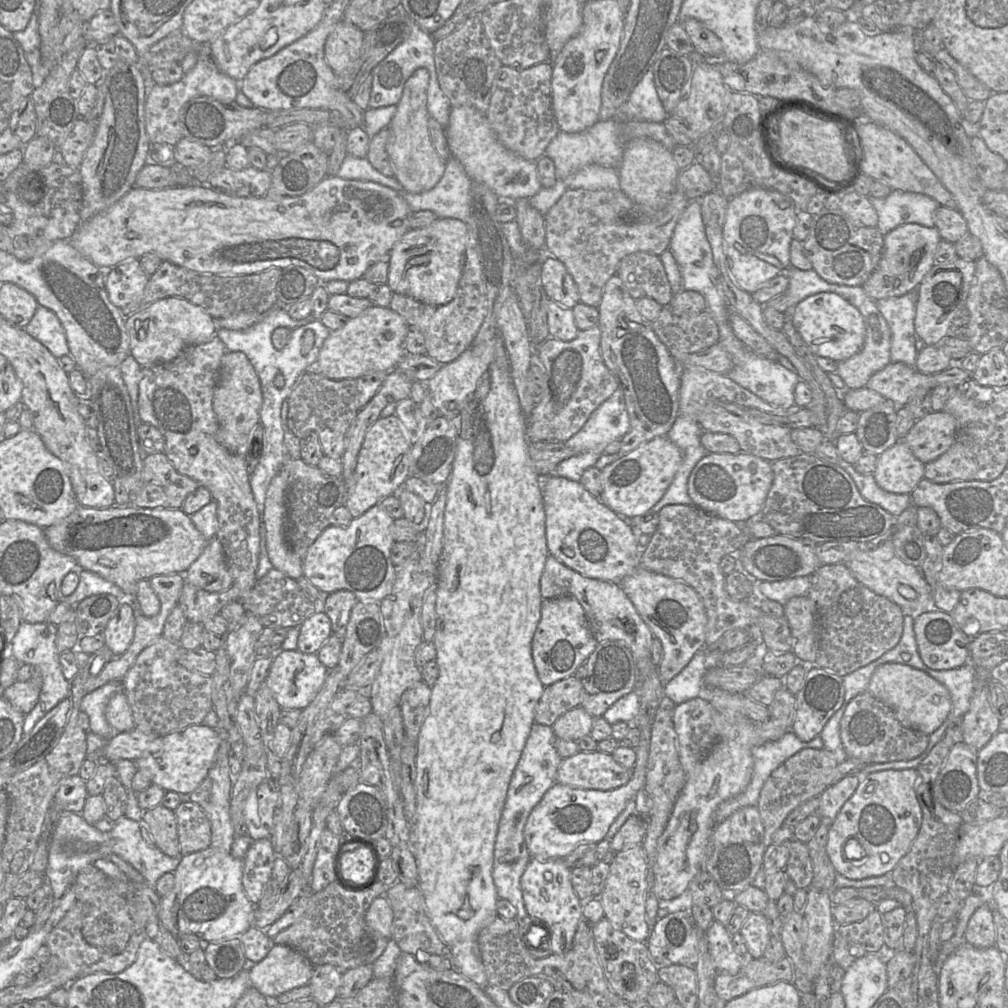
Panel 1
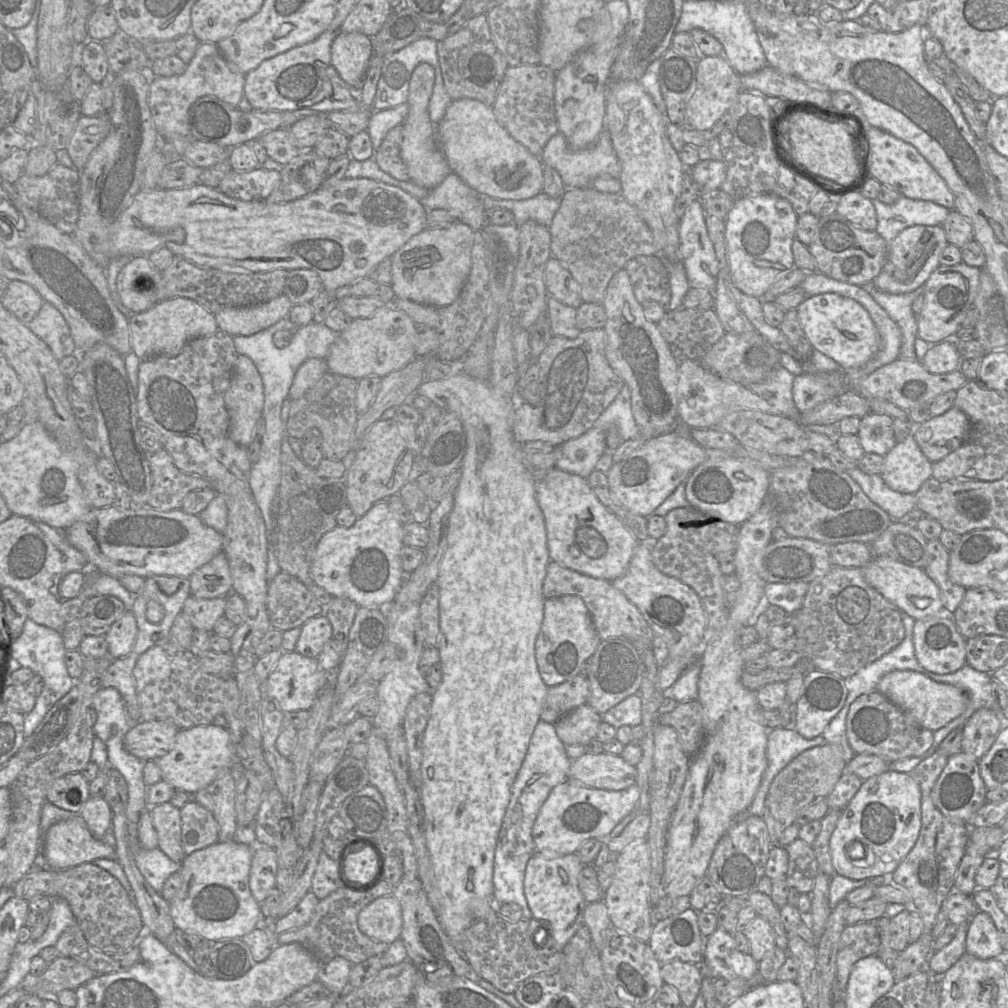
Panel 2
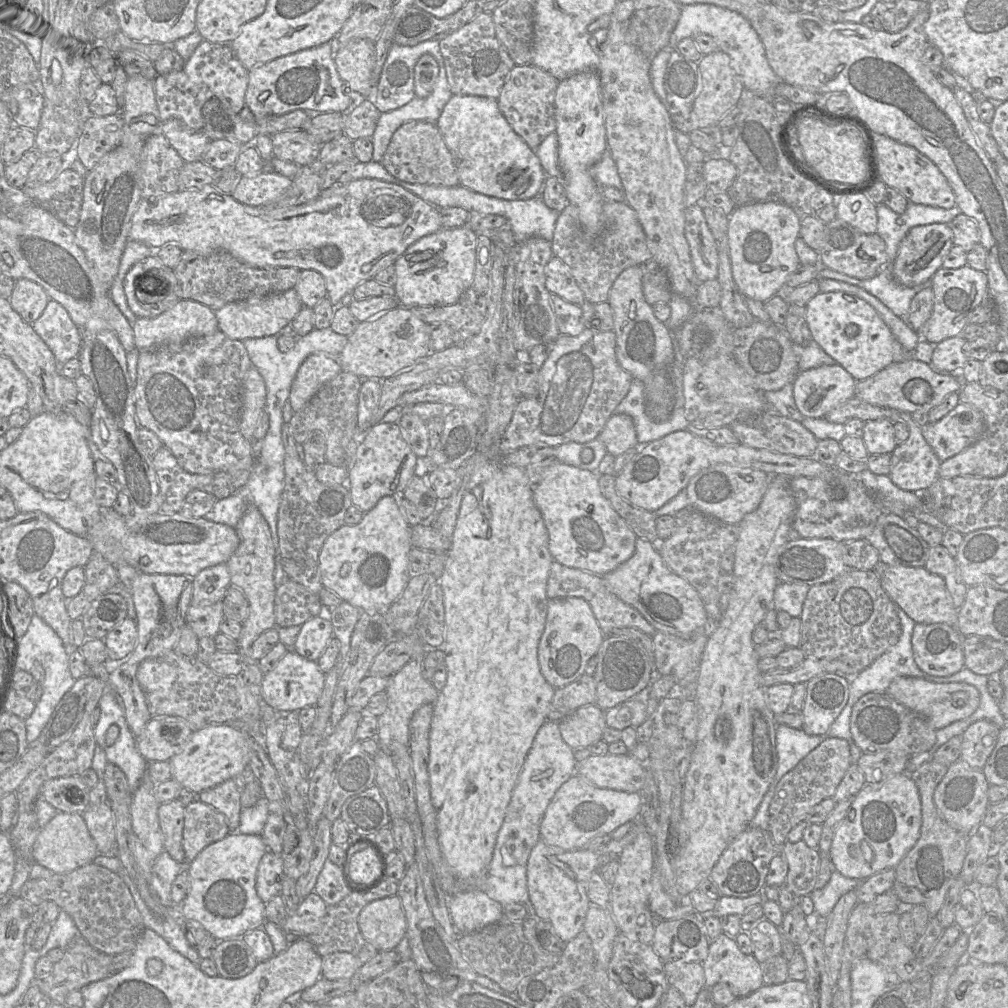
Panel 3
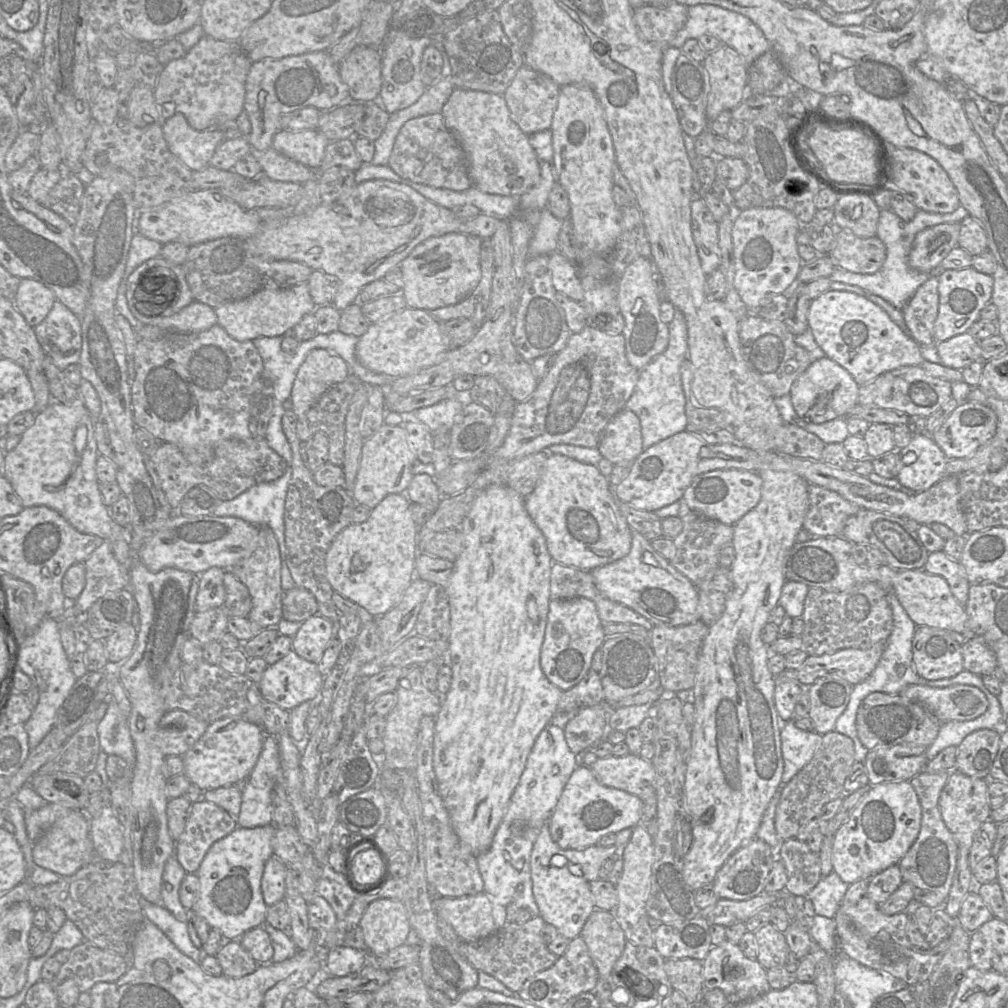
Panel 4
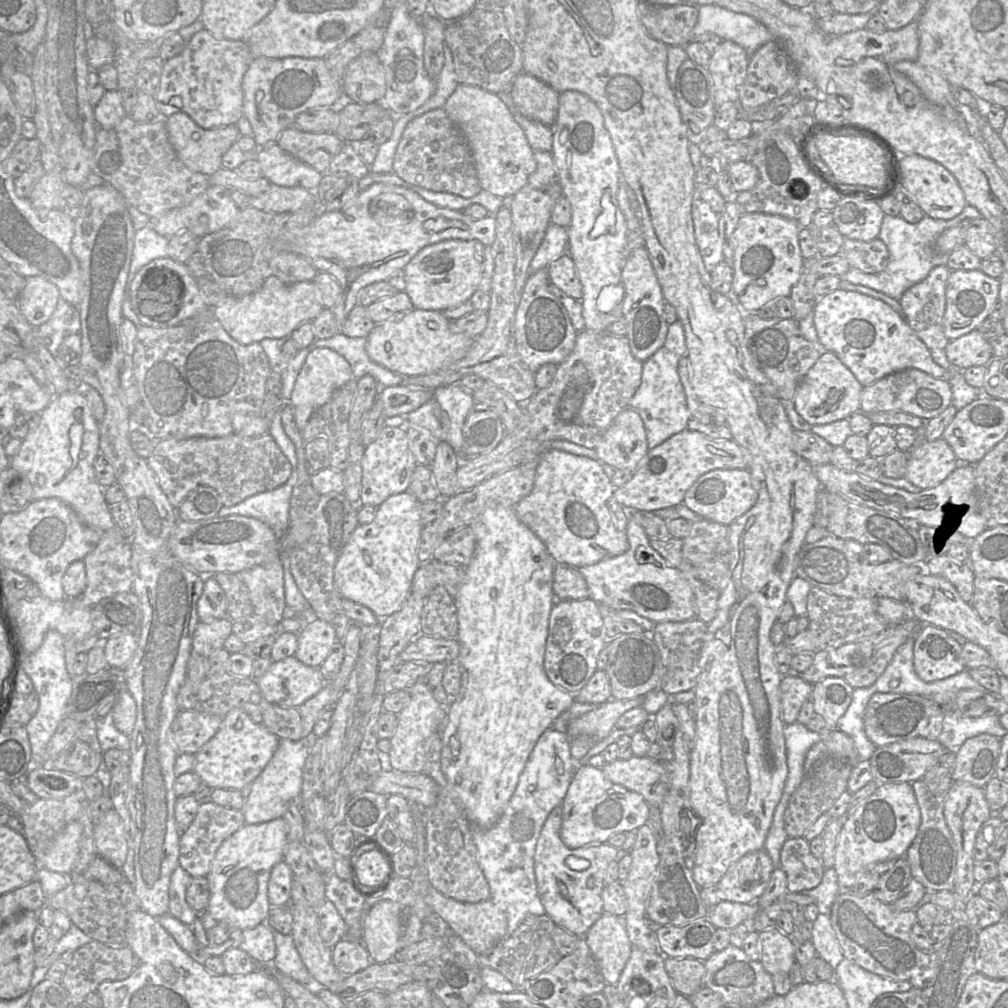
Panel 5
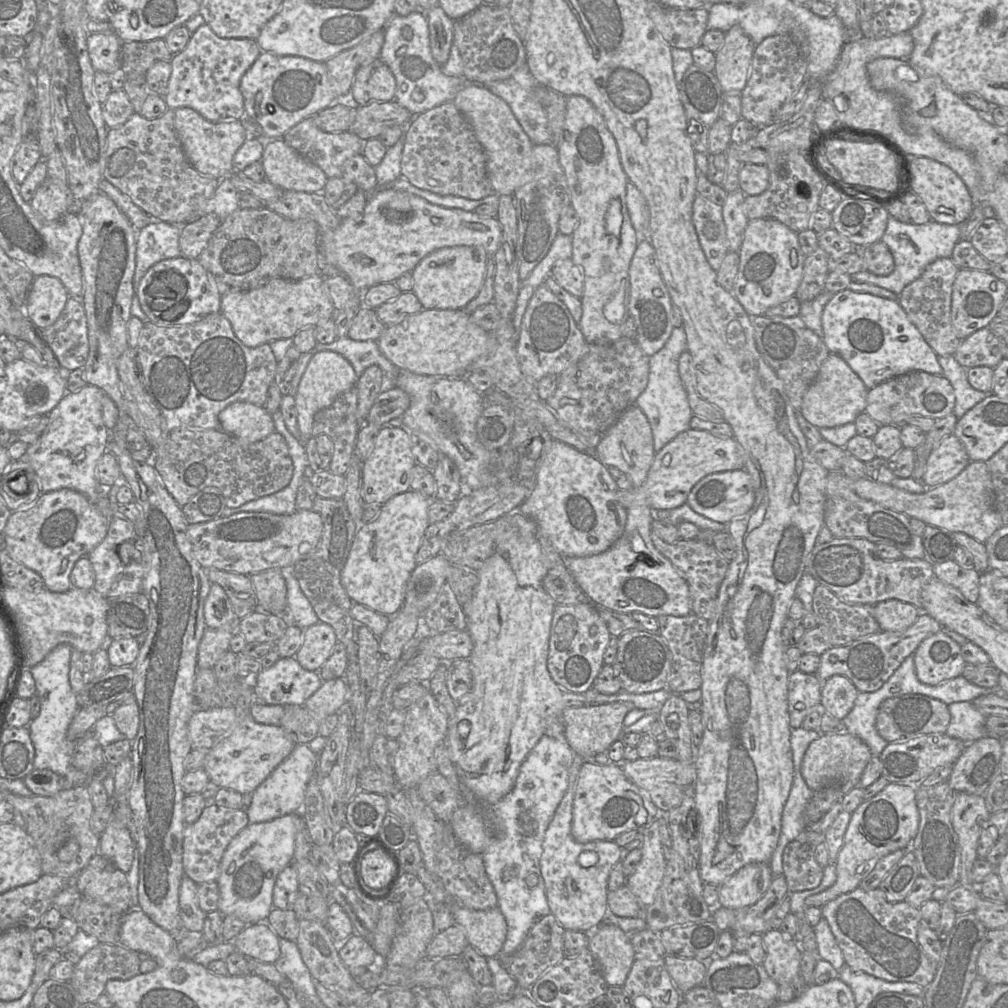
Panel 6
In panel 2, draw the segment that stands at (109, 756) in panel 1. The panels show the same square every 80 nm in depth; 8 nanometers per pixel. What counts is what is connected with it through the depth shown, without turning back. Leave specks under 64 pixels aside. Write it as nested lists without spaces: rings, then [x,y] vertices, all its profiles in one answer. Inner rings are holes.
[[[170,721],[135,722],[124,737],[124,747],[147,762],[165,755],[173,746],[179,728]]]

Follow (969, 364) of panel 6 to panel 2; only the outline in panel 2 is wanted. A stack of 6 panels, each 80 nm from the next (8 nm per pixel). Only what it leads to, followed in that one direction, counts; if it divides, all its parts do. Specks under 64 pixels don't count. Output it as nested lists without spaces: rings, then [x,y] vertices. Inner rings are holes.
[[[943,340],[931,346],[921,362],[927,371],[944,374],[957,370],[962,360],[954,341]]]

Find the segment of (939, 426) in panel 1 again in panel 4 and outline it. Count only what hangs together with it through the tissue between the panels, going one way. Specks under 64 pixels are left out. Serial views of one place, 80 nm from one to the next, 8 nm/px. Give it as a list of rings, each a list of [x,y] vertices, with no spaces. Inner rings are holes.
[[[977,402],[960,404],[931,435],[947,459],[965,458],[987,443],[996,433],[995,412]]]

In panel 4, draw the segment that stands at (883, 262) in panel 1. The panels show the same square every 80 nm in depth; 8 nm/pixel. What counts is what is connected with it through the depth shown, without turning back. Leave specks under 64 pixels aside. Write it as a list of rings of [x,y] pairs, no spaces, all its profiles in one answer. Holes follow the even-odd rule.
[[[942,223],[917,233],[908,257],[908,264],[920,272],[937,272],[942,260],[956,246],[960,223]]]

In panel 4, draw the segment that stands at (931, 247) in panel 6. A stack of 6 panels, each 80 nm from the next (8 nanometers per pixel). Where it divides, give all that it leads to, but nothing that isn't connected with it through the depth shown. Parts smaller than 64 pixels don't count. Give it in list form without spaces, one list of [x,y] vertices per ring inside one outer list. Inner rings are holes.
[[[959,206],[952,213],[933,213],[918,209],[914,218],[911,221],[904,221],[893,211],[880,210],[877,234],[876,236],[886,246],[886,260],[883,266],[873,274],[859,274],[836,268],[829,276],[831,281],[842,282],[850,285],[859,286],[875,295],[878,295],[888,301],[897,309],[902,310],[909,299],[914,295],[916,290],[928,278],[936,272],[920,272],[911,268],[908,264],[909,253],[912,244],[918,232],[942,223],[960,223],[961,220],[969,216],[969,212],[963,207]]]

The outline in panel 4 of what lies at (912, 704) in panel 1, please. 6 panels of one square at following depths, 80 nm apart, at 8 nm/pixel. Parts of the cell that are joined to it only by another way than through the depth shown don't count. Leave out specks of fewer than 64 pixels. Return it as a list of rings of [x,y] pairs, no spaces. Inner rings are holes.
[[[908,685],[897,695],[921,704],[941,723],[973,720],[988,709],[986,696],[974,686],[954,685],[933,688]]]

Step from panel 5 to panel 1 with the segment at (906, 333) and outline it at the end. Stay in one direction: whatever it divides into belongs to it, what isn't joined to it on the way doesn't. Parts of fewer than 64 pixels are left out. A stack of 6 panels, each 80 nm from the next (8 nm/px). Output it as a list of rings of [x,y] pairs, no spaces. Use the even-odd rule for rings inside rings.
[[[821,292],[800,301],[792,322],[815,356],[840,362],[858,353],[865,341],[865,325],[859,310],[843,297],[832,292]]]

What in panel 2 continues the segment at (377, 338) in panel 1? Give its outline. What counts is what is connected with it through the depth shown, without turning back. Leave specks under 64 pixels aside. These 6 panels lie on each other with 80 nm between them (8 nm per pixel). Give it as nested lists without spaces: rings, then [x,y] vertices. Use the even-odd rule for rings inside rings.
[[[385,305],[368,318],[353,319],[351,324],[343,332],[339,333],[331,344],[325,358],[328,371],[359,380],[367,376],[380,378],[399,370],[416,357],[417,344],[416,323],[403,311],[391,305]]]

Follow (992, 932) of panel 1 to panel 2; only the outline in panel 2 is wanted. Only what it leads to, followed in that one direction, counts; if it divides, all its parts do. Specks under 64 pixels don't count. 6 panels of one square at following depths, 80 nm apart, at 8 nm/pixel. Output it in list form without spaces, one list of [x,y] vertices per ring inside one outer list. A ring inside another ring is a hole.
[[[979,910],[970,919],[966,952],[983,960],[1002,958],[1005,955],[997,928],[988,913]]]

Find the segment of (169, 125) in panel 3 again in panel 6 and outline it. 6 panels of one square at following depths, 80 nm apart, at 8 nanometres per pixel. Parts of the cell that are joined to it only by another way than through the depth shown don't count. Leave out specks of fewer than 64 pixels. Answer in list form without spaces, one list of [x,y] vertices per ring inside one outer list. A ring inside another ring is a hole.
[[[189,107],[178,108],[174,112],[175,130],[190,164],[201,175],[218,180],[232,173],[233,157],[248,139],[243,123],[240,120],[212,123]]]

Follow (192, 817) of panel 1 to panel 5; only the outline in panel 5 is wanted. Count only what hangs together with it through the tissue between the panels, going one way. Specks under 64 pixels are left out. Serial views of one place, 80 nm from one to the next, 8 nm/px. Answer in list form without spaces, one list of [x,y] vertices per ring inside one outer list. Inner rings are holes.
[[[214,802],[200,803],[190,827],[180,836],[179,865],[193,878],[206,877],[218,848],[243,825],[245,819],[241,810],[226,808]]]

